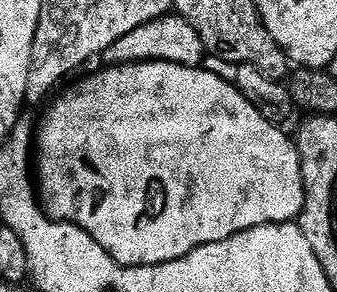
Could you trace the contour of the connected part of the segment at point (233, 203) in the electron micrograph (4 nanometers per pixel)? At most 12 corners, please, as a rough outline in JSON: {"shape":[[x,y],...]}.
{"shape":[[105,65],[35,131],[48,218],[118,267],[305,204],[232,83]]}

